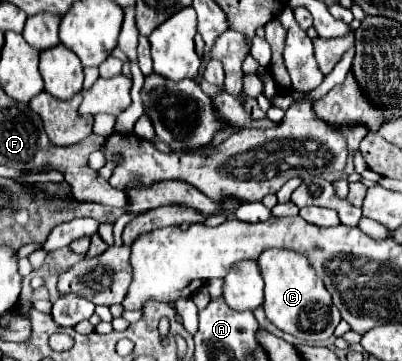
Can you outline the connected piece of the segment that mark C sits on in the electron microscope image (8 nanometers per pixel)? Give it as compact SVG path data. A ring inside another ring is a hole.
M267 249L265 253L261 253L257 263L265 281L263 309L267 319L281 331L301 339L303 343L317 345L329 339L335 327L339 325L341 315L339 309L333 305L325 285L319 281L317 273L309 265L309 261L303 255L289 249Z

